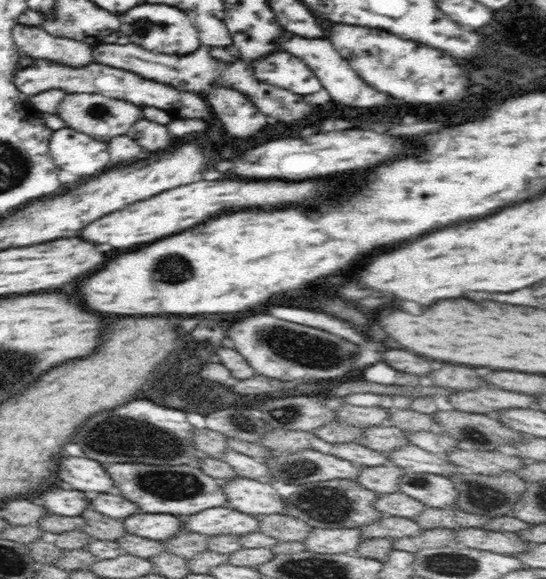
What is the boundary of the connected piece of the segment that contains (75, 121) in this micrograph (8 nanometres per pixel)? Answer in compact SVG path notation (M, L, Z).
M70 93L60 102L60 108L56 112L58 116L66 122L66 126L80 130L84 134L90 134L98 140L102 138L114 138L114 136L122 136L126 134L138 120L144 118L144 112L124 100L114 100L114 98L106 98L102 94L80 94Z

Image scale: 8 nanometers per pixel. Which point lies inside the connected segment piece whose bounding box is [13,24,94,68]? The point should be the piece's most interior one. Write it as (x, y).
(34, 41)

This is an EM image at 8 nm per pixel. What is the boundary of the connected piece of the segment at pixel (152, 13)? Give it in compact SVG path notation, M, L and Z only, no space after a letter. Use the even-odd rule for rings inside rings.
M142 4L142 6L136 6L134 10L128 10L128 14L120 16L120 20L122 20L122 32L130 36L130 42L146 50L156 50L164 54L190 54L200 48L198 30L188 20L188 16L174 6Z

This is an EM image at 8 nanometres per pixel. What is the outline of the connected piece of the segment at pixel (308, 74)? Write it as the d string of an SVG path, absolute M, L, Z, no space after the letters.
M288 51L268 54L268 58L262 58L252 64L256 68L258 80L288 88L294 94L314 94L322 90L322 84L314 76L314 72L302 59L288 54Z

